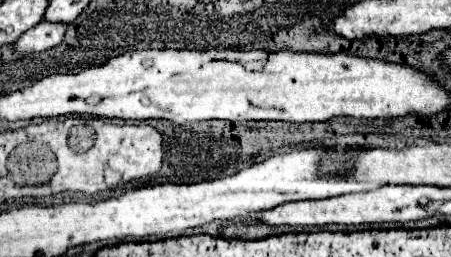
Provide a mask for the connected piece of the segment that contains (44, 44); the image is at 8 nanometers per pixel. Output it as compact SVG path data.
M44 19L36 27L20 35L20 39L16 41L16 49L20 49L22 53L40 53L52 49L60 45L66 27L66 23L50 23Z

